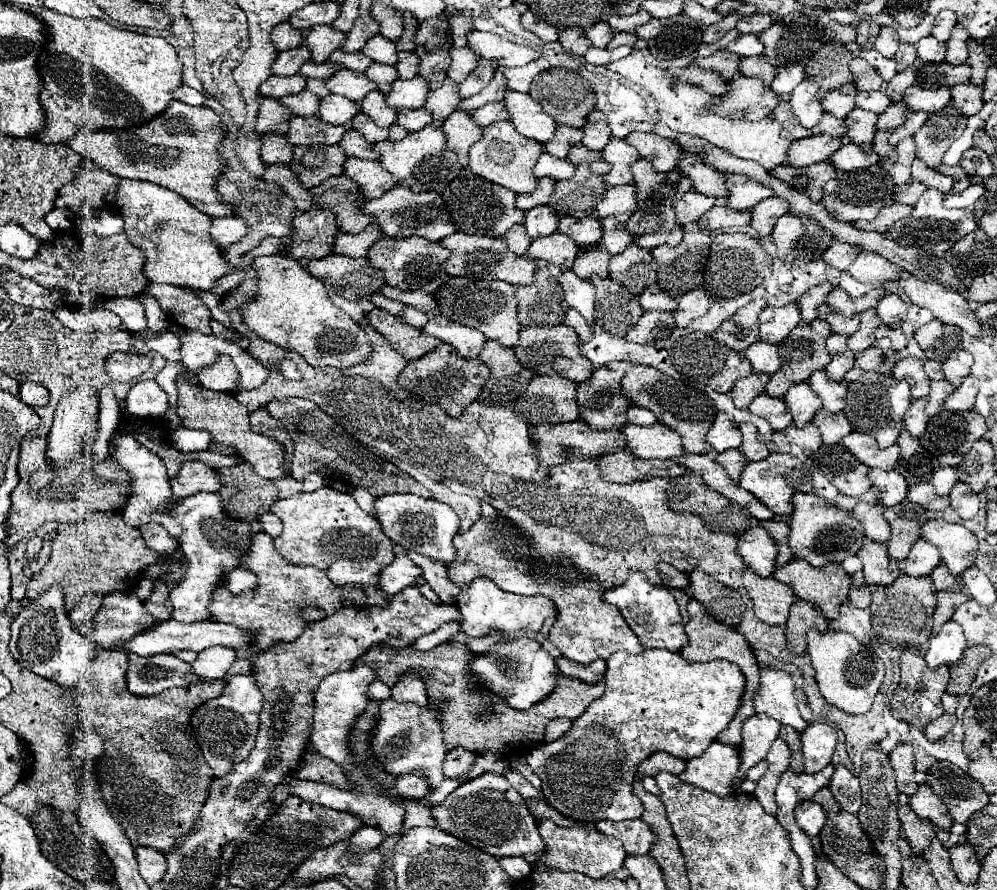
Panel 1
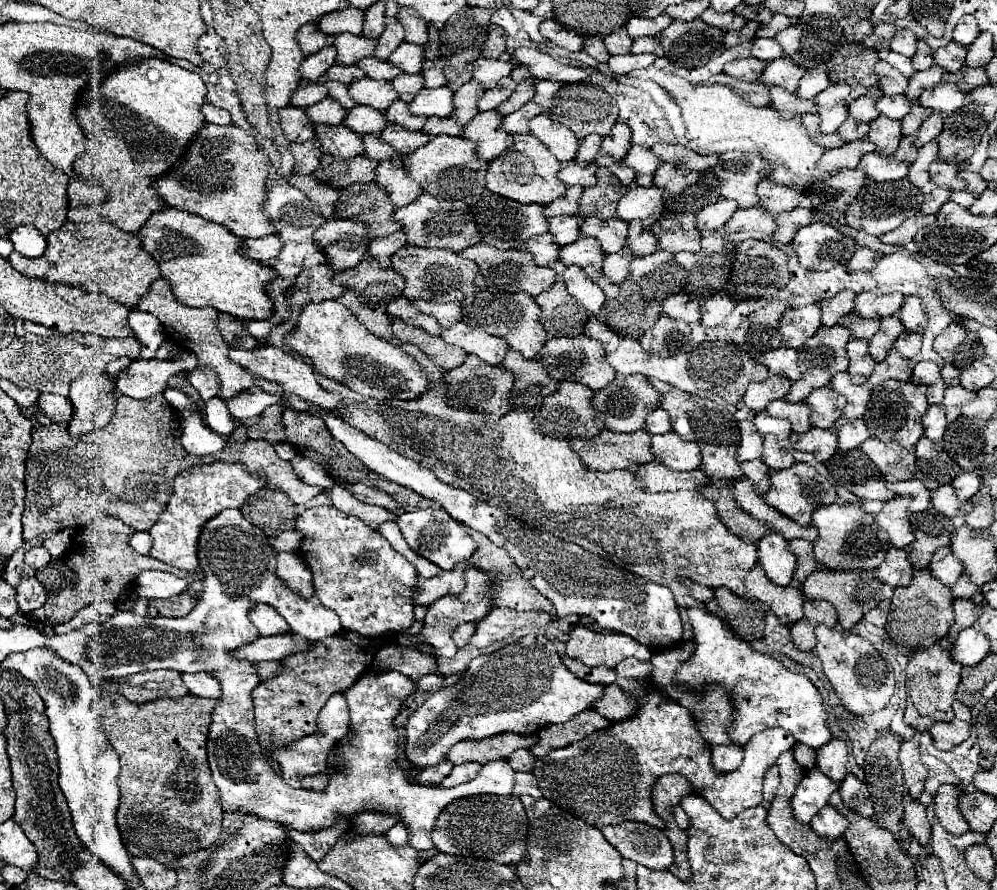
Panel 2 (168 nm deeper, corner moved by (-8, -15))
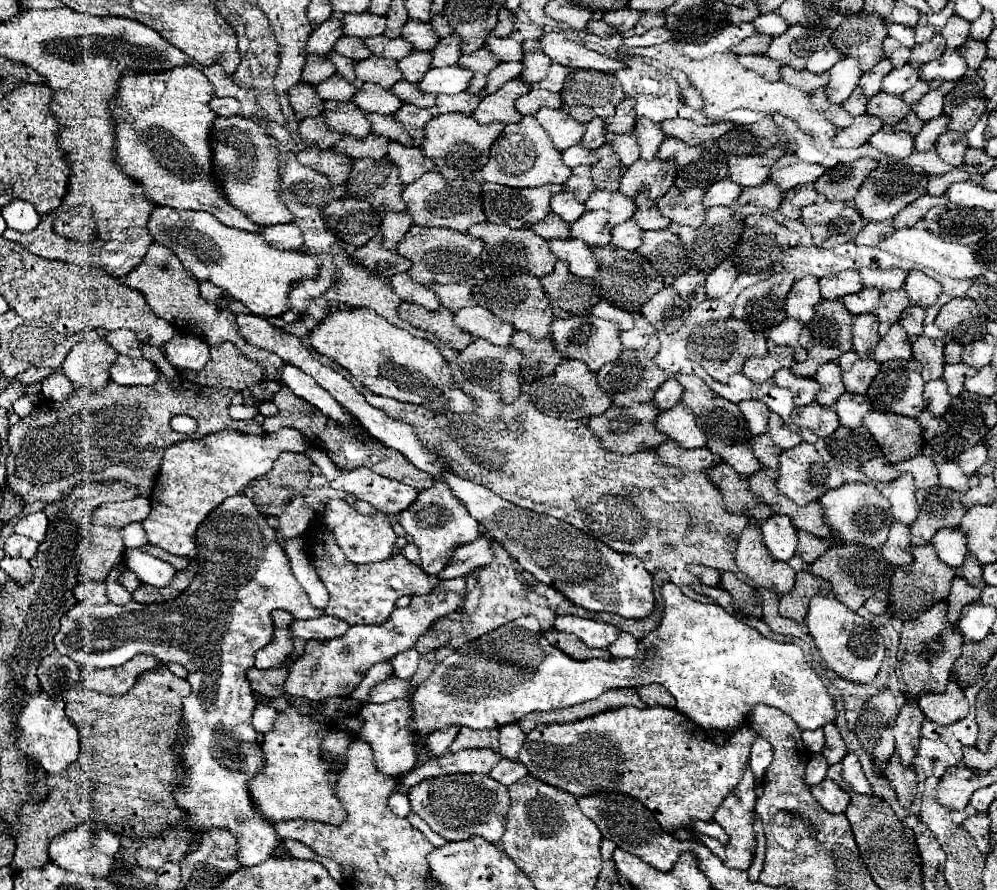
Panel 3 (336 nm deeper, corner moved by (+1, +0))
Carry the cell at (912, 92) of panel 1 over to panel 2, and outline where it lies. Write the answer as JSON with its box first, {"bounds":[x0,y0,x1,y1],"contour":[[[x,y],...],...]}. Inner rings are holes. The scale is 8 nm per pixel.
{"bounds":[919,83,967,115],"contour":[[[939,83],[927,91],[923,91],[923,95],[919,97],[919,103],[923,107],[929,107],[933,111],[939,111],[939,113],[945,113],[945,115],[951,115],[955,113],[959,107],[963,107],[967,95],[963,91],[959,91],[957,85],[953,83]]]}

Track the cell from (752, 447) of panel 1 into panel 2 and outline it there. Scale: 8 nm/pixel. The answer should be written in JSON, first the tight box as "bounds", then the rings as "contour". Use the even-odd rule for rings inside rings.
{"bounds":[763,435,795,471],"contour":[[[765,435],[765,451],[763,451],[763,461],[775,469],[775,471],[781,471],[781,469],[787,469],[795,463],[791,451],[785,451],[779,447],[777,443],[777,437],[775,435]]]}

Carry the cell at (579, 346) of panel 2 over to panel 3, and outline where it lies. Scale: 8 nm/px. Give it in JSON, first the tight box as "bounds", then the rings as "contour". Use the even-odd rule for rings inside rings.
{"bounds":[550,316,620,372],"contour":[[[572,316],[568,320],[554,320],[552,322],[552,334],[550,340],[554,342],[554,348],[562,354],[562,358],[576,358],[582,360],[592,372],[598,372],[604,364],[614,362],[620,352],[620,330],[614,322],[596,318],[596,316]]]}

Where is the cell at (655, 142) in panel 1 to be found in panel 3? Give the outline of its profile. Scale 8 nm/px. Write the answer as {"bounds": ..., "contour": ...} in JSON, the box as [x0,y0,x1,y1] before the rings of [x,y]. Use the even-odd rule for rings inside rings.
{"bounds":[660,118,732,146],"contour":[[[674,118],[674,120],[664,120],[660,124],[664,136],[674,136],[690,146],[698,146],[706,140],[716,140],[722,134],[726,134],[730,130],[732,124],[714,124],[714,126],[698,126],[690,120],[682,120],[682,118]]]}

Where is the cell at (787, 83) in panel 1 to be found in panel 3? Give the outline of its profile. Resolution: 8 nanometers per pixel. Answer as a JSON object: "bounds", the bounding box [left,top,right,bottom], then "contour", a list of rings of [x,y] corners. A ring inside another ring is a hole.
{"bounds":[806,48,842,74],"contour":[[[822,48],[822,50],[812,54],[812,58],[806,64],[806,70],[822,74],[822,72],[830,70],[840,58],[842,58],[842,52],[838,52],[836,48]]]}

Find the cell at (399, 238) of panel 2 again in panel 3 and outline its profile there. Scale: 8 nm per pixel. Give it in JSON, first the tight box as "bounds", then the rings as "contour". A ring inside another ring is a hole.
{"bounds":[380,212,412,248],"contour":[[[386,212],[380,228],[380,234],[384,238],[384,248],[396,248],[396,244],[404,238],[410,226],[412,220],[408,212]]]}

